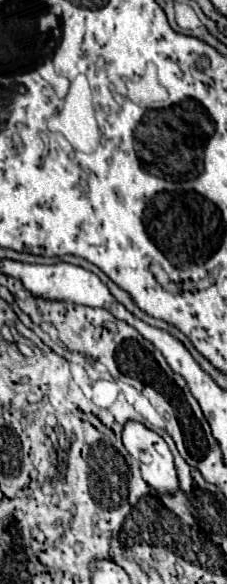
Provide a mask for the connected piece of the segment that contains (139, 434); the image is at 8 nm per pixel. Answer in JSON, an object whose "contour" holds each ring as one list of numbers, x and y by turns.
{"contour":[[127,420,123,426,123,444,127,452,139,462,145,482,159,492,177,490,177,474,173,456,165,440,137,420]]}

